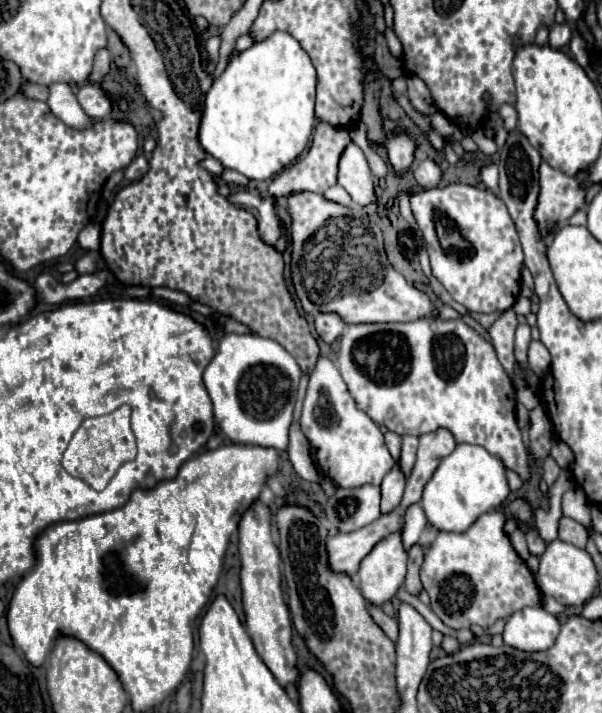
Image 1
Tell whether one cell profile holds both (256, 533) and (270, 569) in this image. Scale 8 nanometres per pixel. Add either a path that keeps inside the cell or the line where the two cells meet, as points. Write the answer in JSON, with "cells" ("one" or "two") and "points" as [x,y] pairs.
{"cells":"one","points":[[258,550]]}

